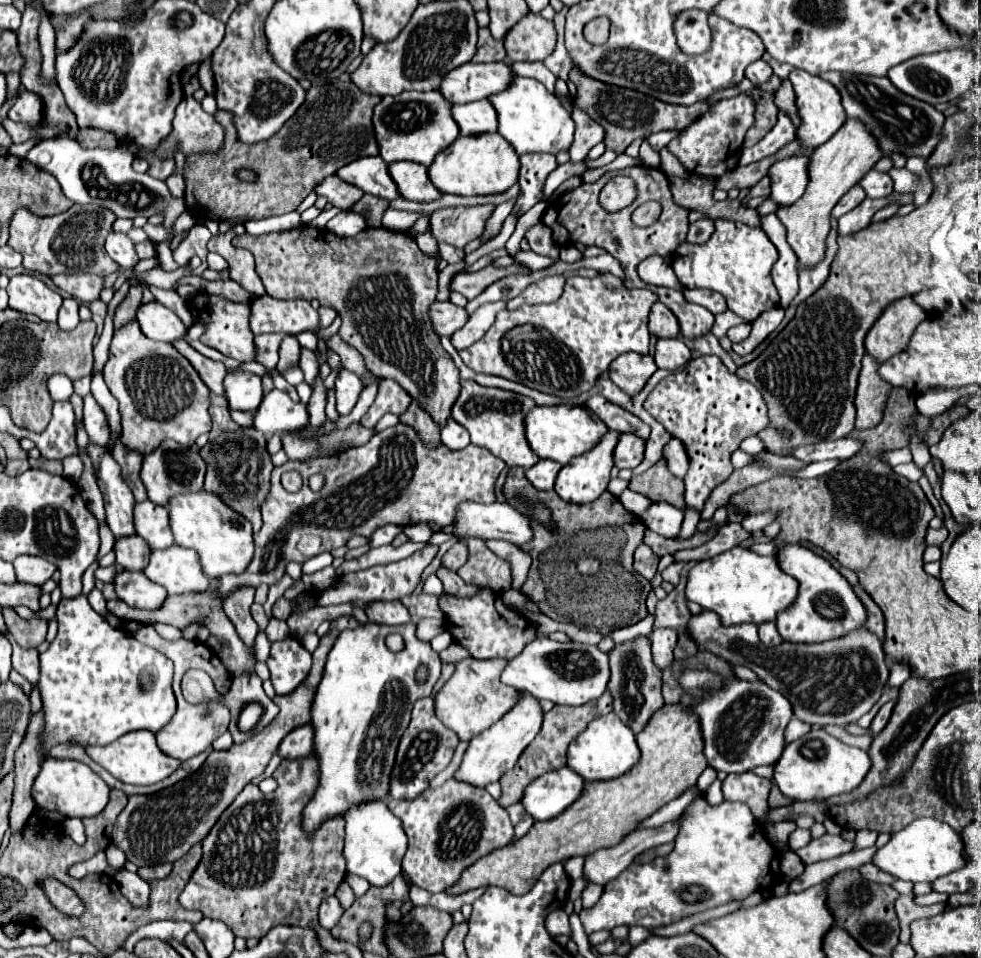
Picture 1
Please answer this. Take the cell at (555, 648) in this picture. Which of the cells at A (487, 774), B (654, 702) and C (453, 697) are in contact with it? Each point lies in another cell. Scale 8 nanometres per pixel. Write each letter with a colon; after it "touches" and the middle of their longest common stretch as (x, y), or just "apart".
A: touches (530, 693)
B: touches (609, 671)
C: touches (505, 683)

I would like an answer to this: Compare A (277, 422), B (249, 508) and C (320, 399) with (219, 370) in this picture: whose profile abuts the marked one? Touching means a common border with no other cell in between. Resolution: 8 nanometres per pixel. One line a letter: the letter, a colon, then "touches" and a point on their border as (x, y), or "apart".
A: apart
B: touches (216, 394)
C: apart

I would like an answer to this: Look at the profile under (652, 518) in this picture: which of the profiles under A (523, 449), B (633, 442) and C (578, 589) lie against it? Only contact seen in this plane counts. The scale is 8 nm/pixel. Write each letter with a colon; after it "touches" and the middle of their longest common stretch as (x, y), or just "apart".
A: apart
B: apart
C: touches (643, 523)

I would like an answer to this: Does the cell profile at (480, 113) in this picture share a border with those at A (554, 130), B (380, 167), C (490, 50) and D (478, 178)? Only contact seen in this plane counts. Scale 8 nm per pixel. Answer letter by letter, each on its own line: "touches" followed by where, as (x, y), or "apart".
A: touches (496, 113)
B: apart
C: apart
D: touches (477, 134)

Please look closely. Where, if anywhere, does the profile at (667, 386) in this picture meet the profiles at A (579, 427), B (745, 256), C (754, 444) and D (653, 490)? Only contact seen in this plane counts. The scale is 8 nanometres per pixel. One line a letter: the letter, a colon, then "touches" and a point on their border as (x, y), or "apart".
A: apart
B: apart
C: touches (744, 439)
D: touches (684, 494)

